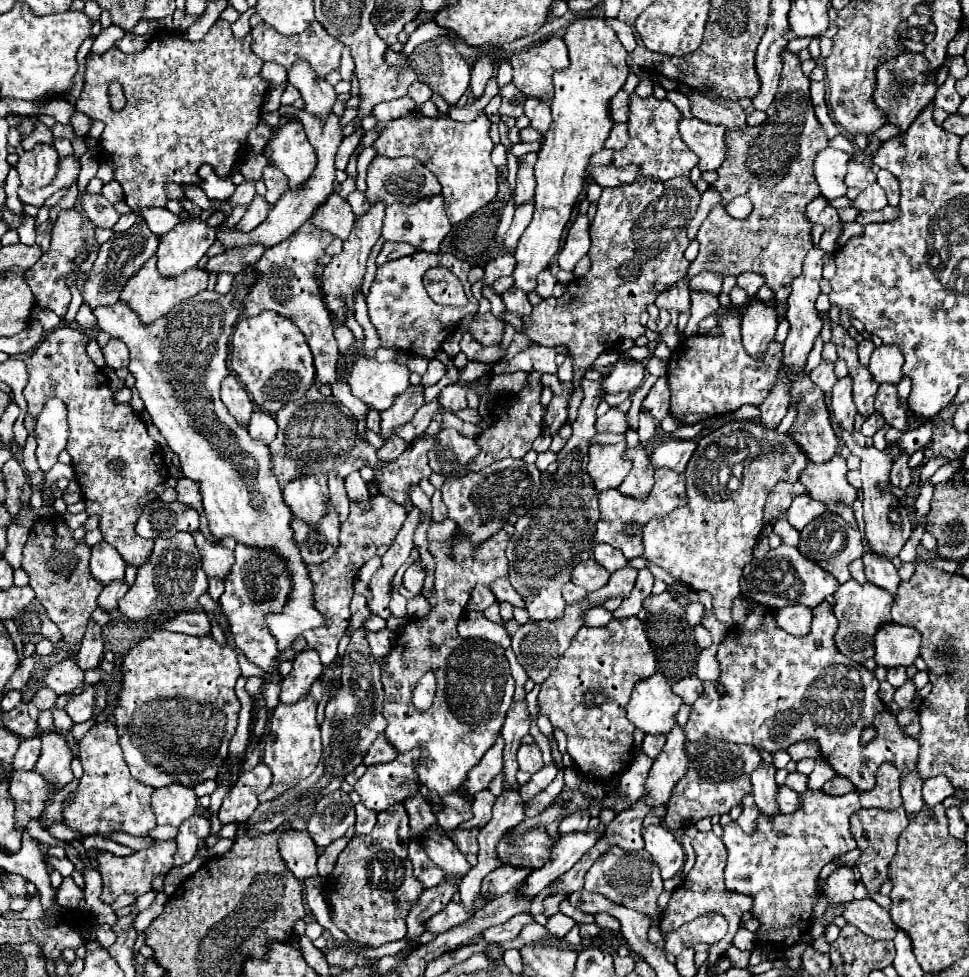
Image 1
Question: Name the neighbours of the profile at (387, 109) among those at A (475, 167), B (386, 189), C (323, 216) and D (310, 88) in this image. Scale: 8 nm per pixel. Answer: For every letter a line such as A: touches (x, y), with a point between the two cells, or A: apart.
A: touches (401, 116)
B: apart
C: apart
D: apart

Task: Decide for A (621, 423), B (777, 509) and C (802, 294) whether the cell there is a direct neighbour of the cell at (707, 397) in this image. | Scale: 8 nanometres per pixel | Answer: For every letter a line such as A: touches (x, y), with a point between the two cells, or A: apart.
A: apart
B: apart
C: touches (783, 357)

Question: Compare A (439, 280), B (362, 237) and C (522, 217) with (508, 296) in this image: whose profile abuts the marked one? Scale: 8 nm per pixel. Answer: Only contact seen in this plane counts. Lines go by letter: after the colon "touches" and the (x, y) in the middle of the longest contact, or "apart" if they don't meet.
A: apart
B: apart
C: apart

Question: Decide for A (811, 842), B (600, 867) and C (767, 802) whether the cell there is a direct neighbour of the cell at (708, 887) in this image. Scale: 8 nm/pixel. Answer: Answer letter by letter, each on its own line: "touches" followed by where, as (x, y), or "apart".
A: touches (723, 877)
B: touches (660, 919)
C: apart

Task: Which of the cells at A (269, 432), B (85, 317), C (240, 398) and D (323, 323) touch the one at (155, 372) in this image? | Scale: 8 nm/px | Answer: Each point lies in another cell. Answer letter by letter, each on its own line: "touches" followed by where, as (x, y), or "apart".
A: touches (255, 438)
B: touches (95, 318)
C: touches (225, 405)
D: touches (248, 291)

